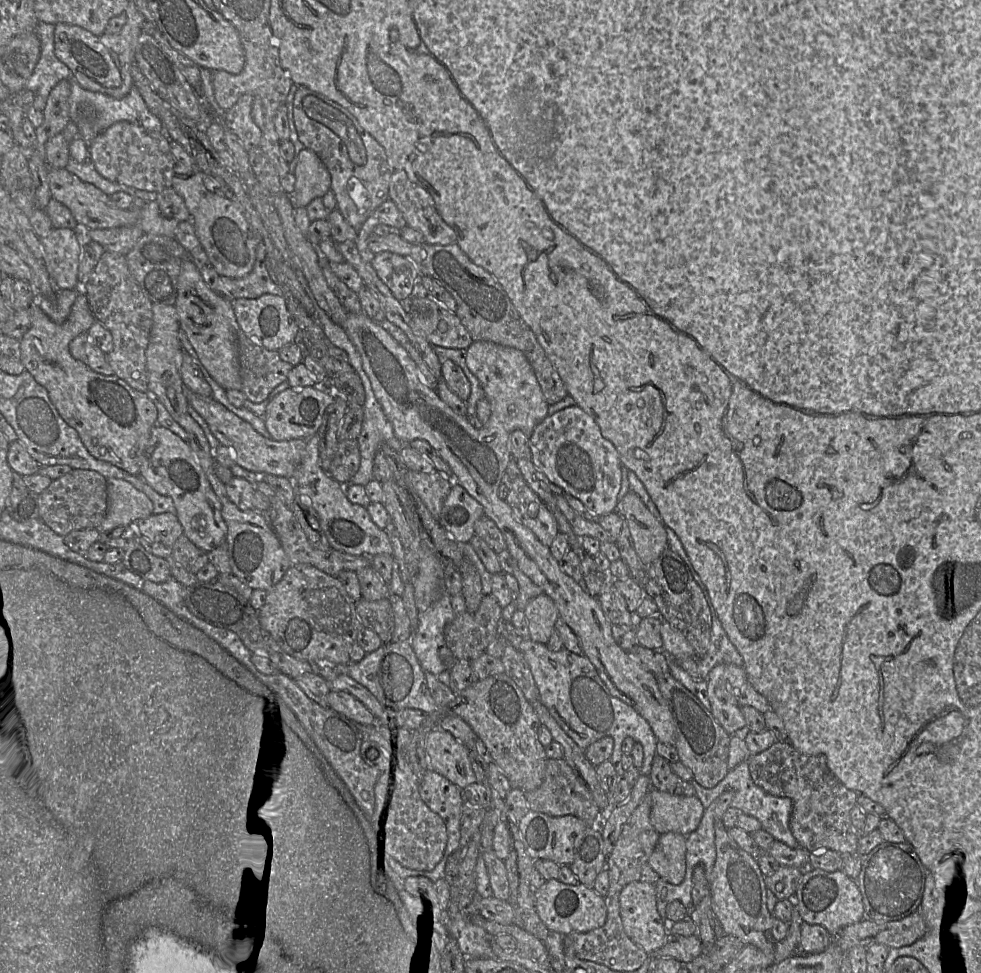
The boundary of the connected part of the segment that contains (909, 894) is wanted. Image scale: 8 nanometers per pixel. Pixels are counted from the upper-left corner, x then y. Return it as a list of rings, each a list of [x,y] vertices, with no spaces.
[[[883,841],[869,853],[859,856],[861,870],[857,886],[864,905],[864,919],[874,922],[902,920],[916,912],[921,904],[928,869],[907,842]]]

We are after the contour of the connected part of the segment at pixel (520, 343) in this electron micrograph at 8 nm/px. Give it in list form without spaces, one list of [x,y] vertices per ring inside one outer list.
[[[391,233],[385,237],[372,234],[369,237],[369,248],[375,255],[391,252],[412,260],[423,276],[434,279],[444,287],[455,299],[456,315],[473,341],[492,342],[523,352],[534,370],[547,404],[555,404],[568,395],[559,373],[533,331],[520,317],[505,290],[489,272],[472,262],[458,244],[416,245],[405,241],[399,233]]]

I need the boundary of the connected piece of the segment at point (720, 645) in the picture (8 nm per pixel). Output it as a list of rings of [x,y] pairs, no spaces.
[[[710,600],[708,605],[712,617],[710,644],[705,656],[696,658],[699,676],[703,680],[707,680],[709,672],[718,664],[744,665],[742,656],[729,640]]]

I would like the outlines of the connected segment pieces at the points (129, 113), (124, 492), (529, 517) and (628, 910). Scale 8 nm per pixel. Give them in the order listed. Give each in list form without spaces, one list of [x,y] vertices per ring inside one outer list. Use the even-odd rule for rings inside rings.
[[[71,80],[69,110],[74,119],[76,119],[76,108],[79,102],[88,102],[96,110],[96,130],[99,133],[121,121],[138,123],[148,131],[163,132],[161,121],[149,111],[134,86],[126,96],[116,99],[103,93],[86,90]]]
[[[107,479],[107,494],[108,509],[99,533],[117,527],[132,528],[139,520],[153,514],[152,501],[125,480]]]
[[[523,476],[511,481],[505,500],[511,507],[515,519],[532,531],[546,547],[550,546],[558,534],[558,524],[545,503],[528,486]]]
[[[627,884],[619,895],[619,912],[626,935],[647,954],[664,945],[669,921],[664,922],[658,912],[655,884]]]

